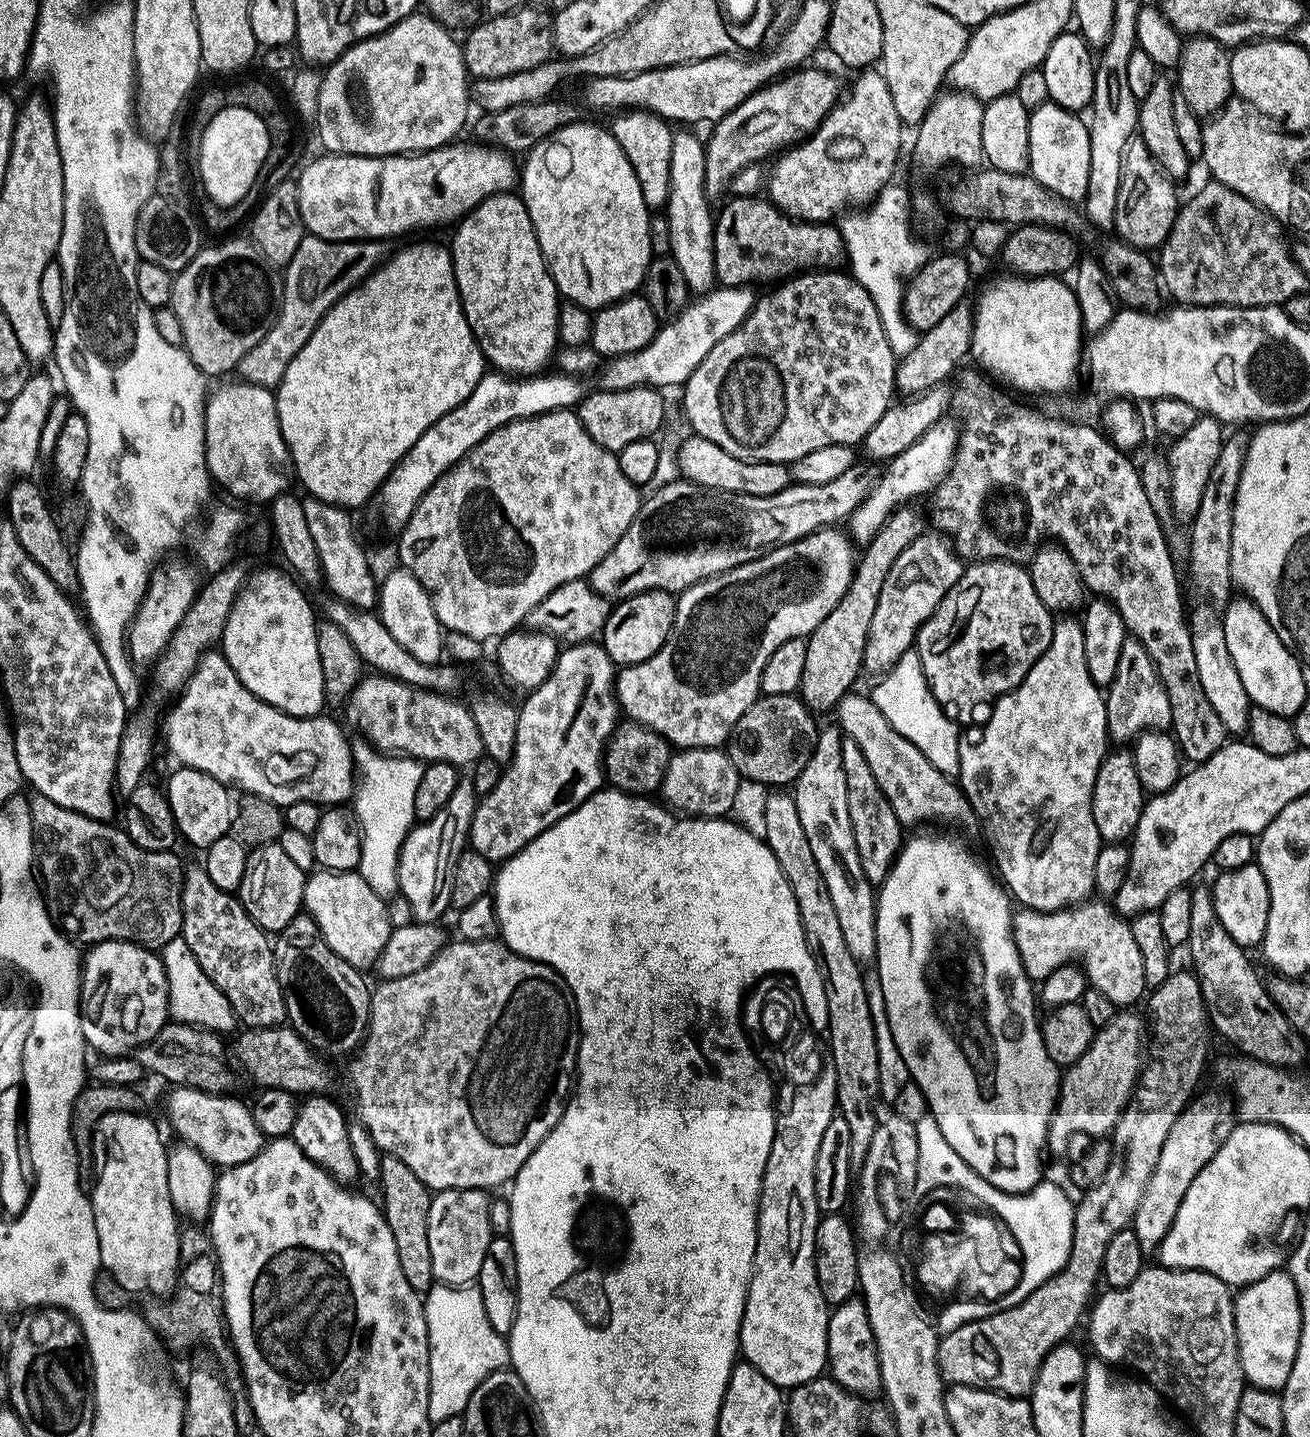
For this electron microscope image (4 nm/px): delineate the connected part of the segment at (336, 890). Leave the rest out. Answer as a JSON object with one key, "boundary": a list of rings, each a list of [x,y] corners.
{"boundary":[[[313,871],[304,881],[303,911],[319,926],[320,936],[326,946],[330,946],[338,958],[361,970],[371,969],[375,965],[393,929],[388,921],[385,897],[374,894],[359,871]]]}

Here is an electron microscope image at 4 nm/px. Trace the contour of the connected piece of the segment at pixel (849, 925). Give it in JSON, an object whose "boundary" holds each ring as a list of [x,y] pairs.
{"boundary":[[[840,738],[837,740],[817,739],[806,770],[802,770],[802,774],[796,779],[794,795],[798,806],[798,819],[802,822],[802,830],[806,830],[806,839],[810,841],[814,862],[818,862],[822,882],[826,882],[826,890],[830,890],[830,902],[834,902],[834,910],[838,914],[838,923],[846,947],[857,962],[865,962],[864,960],[872,962],[876,958],[874,885],[862,874],[862,864],[858,862],[858,850],[854,846],[854,830],[850,826],[850,805],[846,802],[846,774],[842,770],[843,745],[844,740]]]}

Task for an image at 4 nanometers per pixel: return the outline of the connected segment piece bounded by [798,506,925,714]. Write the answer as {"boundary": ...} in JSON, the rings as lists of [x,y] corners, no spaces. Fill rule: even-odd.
{"boundary":[[[900,506],[888,515],[878,534],[863,545],[852,581],[846,594],[842,594],[842,600],[807,636],[806,664],[802,669],[798,695],[813,713],[831,713],[836,703],[853,691],[852,683],[862,672],[870,618],[874,618],[874,606],[878,604],[882,582],[886,582],[886,574],[890,574],[890,566],[894,566],[894,558],[898,558],[898,554],[902,554],[902,550],[906,550],[906,546],[910,546],[910,542],[917,540],[924,531],[923,518],[912,508]]]}

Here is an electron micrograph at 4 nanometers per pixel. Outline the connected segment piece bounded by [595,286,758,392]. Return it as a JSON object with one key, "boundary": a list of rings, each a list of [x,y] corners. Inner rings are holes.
{"boundary":[[[717,286],[710,292],[705,292],[699,298],[693,299],[688,307],[683,308],[673,320],[667,321],[663,326],[657,327],[656,337],[642,350],[634,354],[611,357],[599,369],[595,377],[595,387],[601,392],[617,392],[631,388],[654,388],[665,390],[682,386],[698,370],[698,362],[726,338],[742,322],[756,305],[758,296],[751,287],[725,288]],[[608,364],[608,365],[607,365]],[[600,376],[600,377],[599,377]]]}

